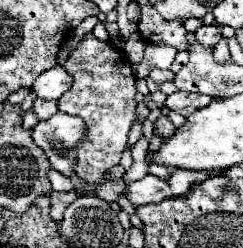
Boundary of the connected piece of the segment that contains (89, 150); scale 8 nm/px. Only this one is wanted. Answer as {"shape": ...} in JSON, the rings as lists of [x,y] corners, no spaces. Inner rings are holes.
{"shape":[[[87,33],[79,45],[69,53],[63,69],[71,73],[73,85],[63,97],[59,97],[57,107],[63,113],[77,115],[85,121],[85,137],[75,145],[75,173],[89,183],[103,183],[105,171],[119,163],[121,151],[127,145],[127,133],[135,121],[135,73],[131,63],[127,63],[125,53],[115,49],[109,41],[95,39]]]}

